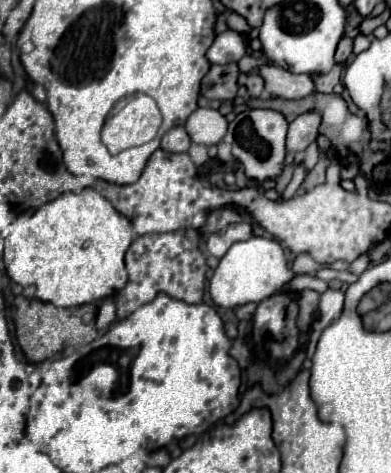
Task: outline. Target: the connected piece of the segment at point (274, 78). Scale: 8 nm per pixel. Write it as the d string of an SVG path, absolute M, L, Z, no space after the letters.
M261 65L257 71L263 81L267 93L283 99L303 99L313 93L313 79L309 75L295 75L275 65Z

